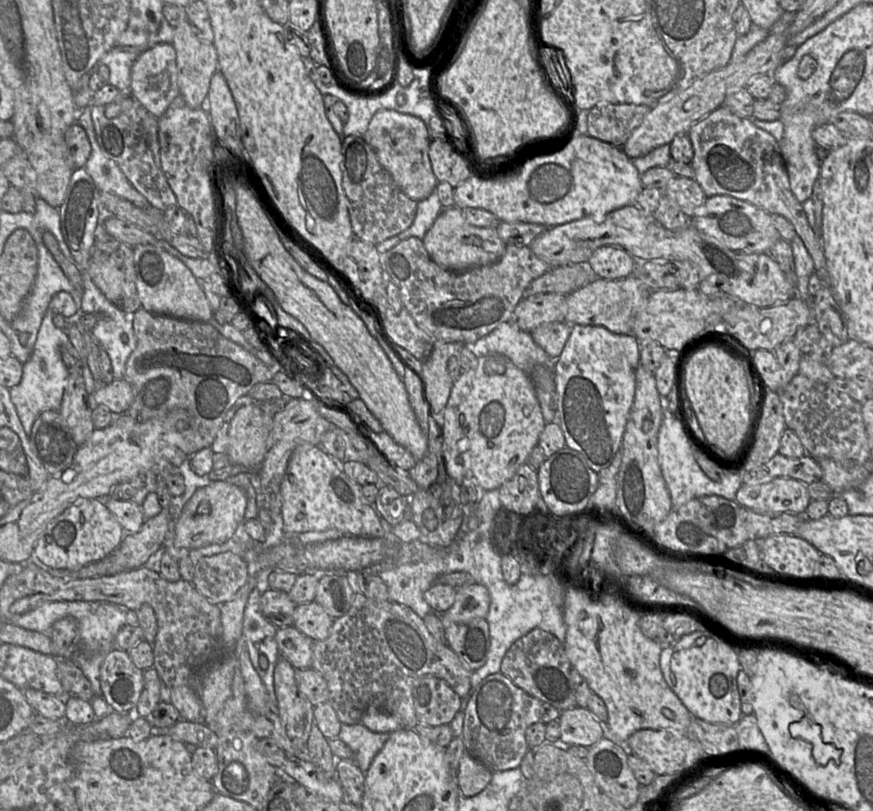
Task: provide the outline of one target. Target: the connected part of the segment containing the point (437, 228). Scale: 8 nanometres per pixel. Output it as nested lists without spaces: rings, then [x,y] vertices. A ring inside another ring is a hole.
[[[455,204],[443,209],[422,242],[431,259],[450,271],[463,271],[496,262],[506,249],[506,244],[499,238],[495,228],[482,228],[469,224],[462,209]]]

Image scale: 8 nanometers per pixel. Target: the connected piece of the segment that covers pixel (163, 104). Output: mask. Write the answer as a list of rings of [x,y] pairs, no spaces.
[[[158,43],[139,55],[131,68],[130,94],[147,111],[159,118],[180,94],[176,51],[172,44]]]

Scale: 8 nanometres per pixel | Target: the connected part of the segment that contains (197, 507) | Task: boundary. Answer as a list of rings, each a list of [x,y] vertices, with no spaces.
[[[216,481],[198,488],[174,521],[174,548],[192,550],[225,543],[245,521],[246,507],[246,493],[234,484]]]

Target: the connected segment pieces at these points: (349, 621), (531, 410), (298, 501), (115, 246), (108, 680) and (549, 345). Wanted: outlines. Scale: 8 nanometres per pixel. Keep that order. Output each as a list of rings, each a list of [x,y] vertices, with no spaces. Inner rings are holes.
[[[356,593],[352,609],[347,614],[334,619],[328,637],[324,640],[313,642],[311,668],[326,680],[329,688],[328,703],[334,708],[340,722],[346,725],[361,723],[361,718],[368,708],[377,708],[395,717],[404,728],[413,729],[418,724],[425,726],[450,724],[460,710],[462,698],[470,696],[471,690],[472,672],[446,644],[443,620],[438,613],[432,611],[421,618],[405,605],[392,600],[373,601],[361,593]]]
[[[489,354],[479,357],[478,366],[475,369],[468,370],[467,372],[461,374],[461,376],[453,382],[451,393],[444,410],[442,451],[448,477],[463,487],[478,487],[484,491],[498,489],[502,484],[515,475],[522,464],[527,463],[527,459],[532,449],[538,446],[539,436],[542,433],[545,424],[546,422],[536,395],[535,386],[527,373],[519,369],[505,356],[499,354]]]
[[[302,444],[295,448],[280,486],[285,535],[333,528],[352,536],[387,537],[390,525],[381,519],[374,503],[365,499],[361,486],[342,471],[341,462],[330,457],[320,446]]]
[[[111,238],[106,242],[96,242],[91,249],[86,272],[97,288],[116,307],[126,313],[135,313],[142,307],[135,283],[133,248]]]
[[[114,647],[100,666],[101,697],[116,713],[136,713],[144,687],[143,670],[137,668],[125,650]]]
[[[566,322],[544,323],[531,331],[535,343],[553,360],[557,360],[571,334],[572,326]]]

